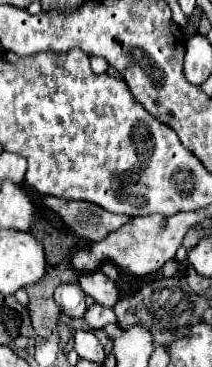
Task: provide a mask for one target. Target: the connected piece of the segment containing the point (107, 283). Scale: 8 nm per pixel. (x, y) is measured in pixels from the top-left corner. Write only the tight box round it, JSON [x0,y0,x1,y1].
[81,269,119,307]

